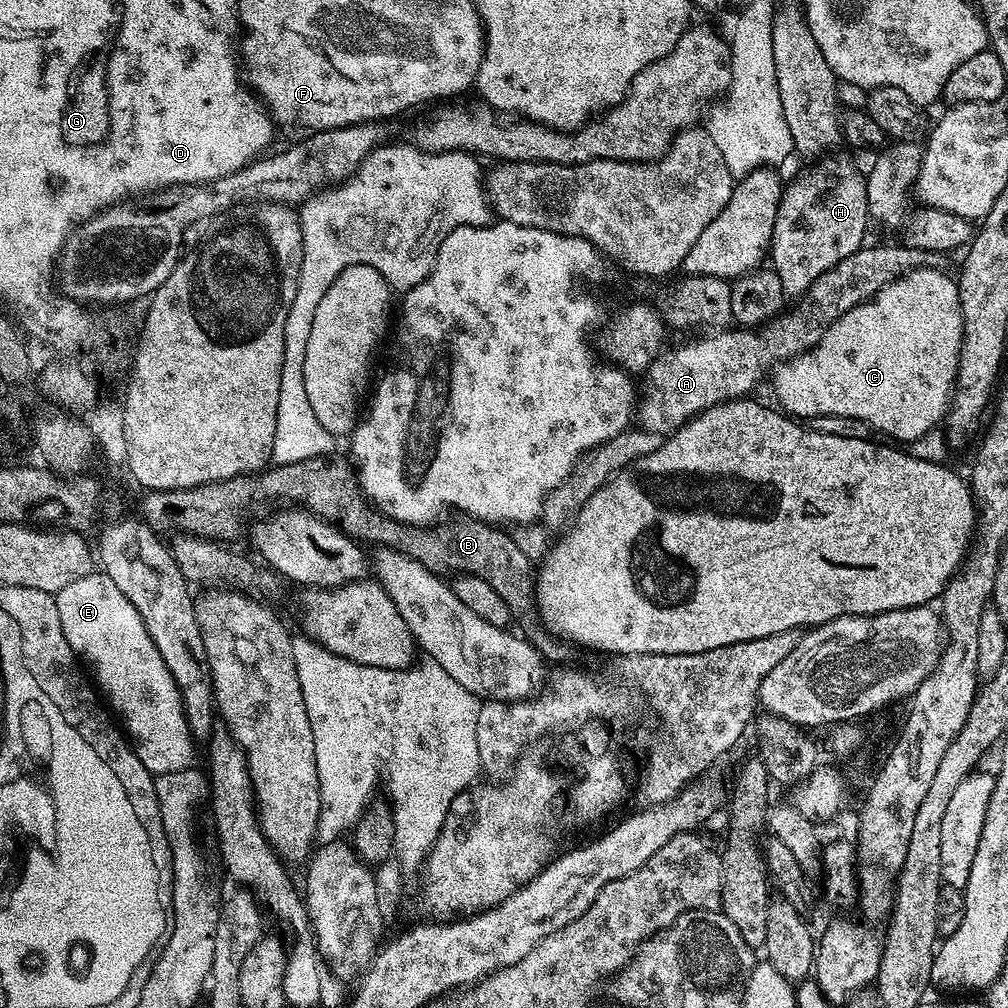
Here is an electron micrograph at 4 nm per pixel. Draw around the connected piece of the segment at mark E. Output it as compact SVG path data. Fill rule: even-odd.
M89 571L55 593L58 622L62 624L68 648L88 663L99 695L104 695L116 711L115 719L122 725L148 774L155 778L162 774L187 773L192 764L194 737L184 718L180 691L170 670L166 670L166 662L162 662L162 654L158 654L144 631L138 610L126 602L126 594L103 571L95 571Z

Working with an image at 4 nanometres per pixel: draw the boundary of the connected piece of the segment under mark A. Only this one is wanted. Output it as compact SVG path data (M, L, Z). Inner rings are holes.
M905 242L868 247L860 247L850 254L850 258L842 258L838 266L826 270L826 274L811 284L803 299L793 303L796 305L792 312L781 311L780 315L755 330L748 326L736 326L731 330L705 335L708 336L705 340L680 344L672 353L669 351L663 358L655 360L648 367L648 385L642 388L638 400L639 427L667 437L677 428L683 428L686 421L693 420L698 413L728 400L747 397L751 393L748 391L763 378L767 368L775 369L785 360L814 347L829 326L842 318L842 314L871 300L878 290L890 286L890 282L902 278L915 268L945 267L945 253L911 248Z

